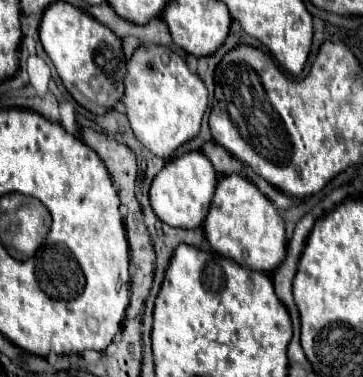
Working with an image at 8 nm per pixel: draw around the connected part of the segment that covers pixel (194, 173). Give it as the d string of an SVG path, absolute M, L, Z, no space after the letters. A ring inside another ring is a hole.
M201 151L185 153L183 157L169 161L153 179L153 185L149 191L151 207L163 223L169 223L181 229L201 227L207 217L211 199L213 199L217 179L219 179L217 171L211 167L211 161Z

